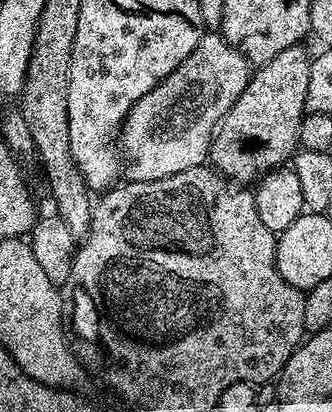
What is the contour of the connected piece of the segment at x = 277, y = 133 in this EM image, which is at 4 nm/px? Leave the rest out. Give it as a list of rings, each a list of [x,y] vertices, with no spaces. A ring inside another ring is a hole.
[[[297,44],[278,52],[278,56],[264,63],[249,77],[242,96],[238,96],[230,112],[220,121],[212,140],[210,162],[217,171],[224,166],[224,152],[234,150],[238,140],[244,144],[254,144],[252,158],[242,158],[240,164],[234,164],[236,175],[231,179],[236,184],[255,183],[257,179],[273,168],[280,168],[291,159],[298,149],[300,141],[300,120],[306,111],[306,88],[310,88],[310,68],[312,58]],[[262,146],[268,148],[270,158],[262,158]]]

